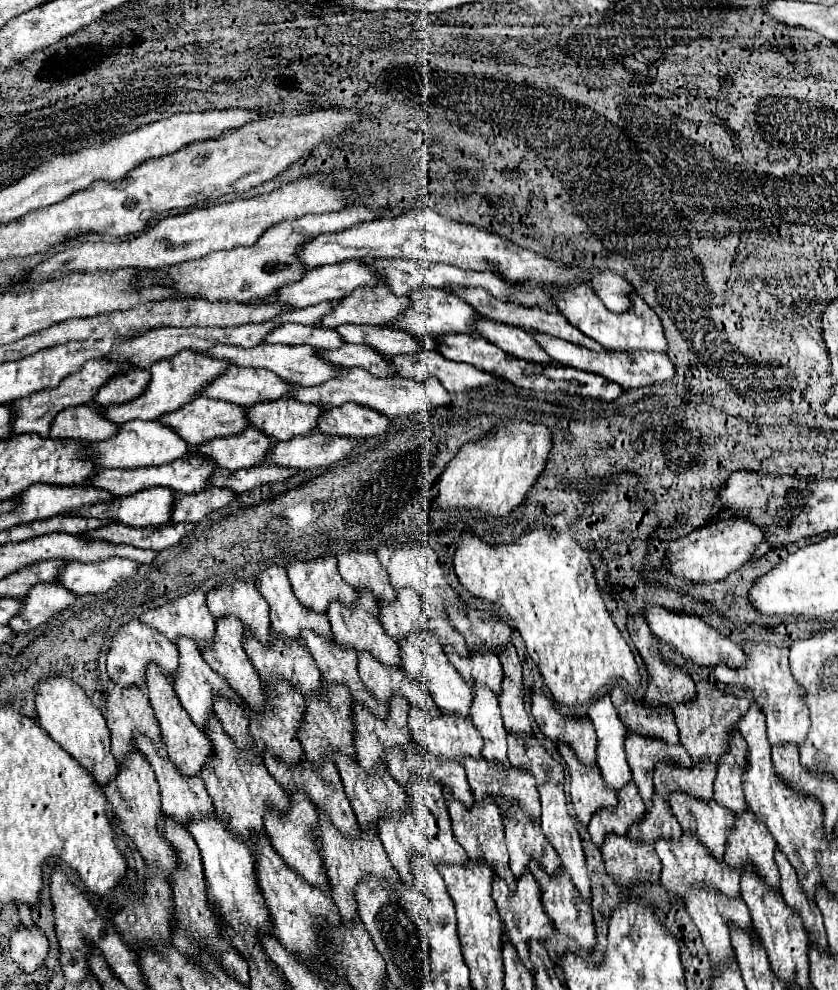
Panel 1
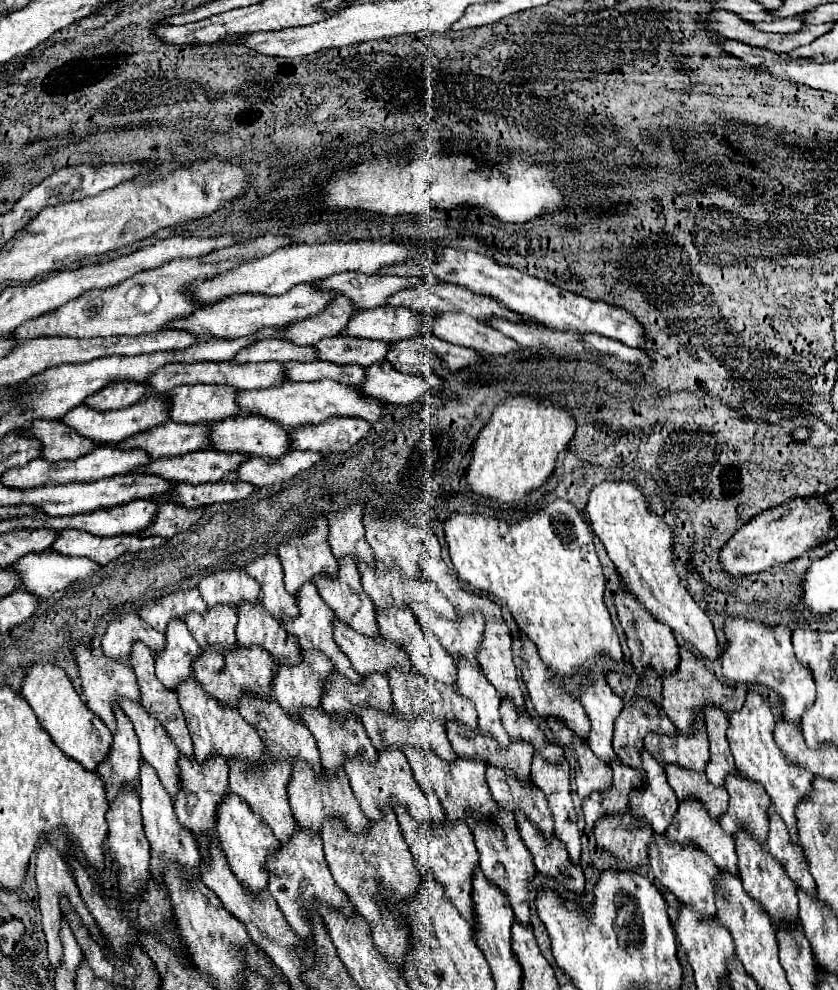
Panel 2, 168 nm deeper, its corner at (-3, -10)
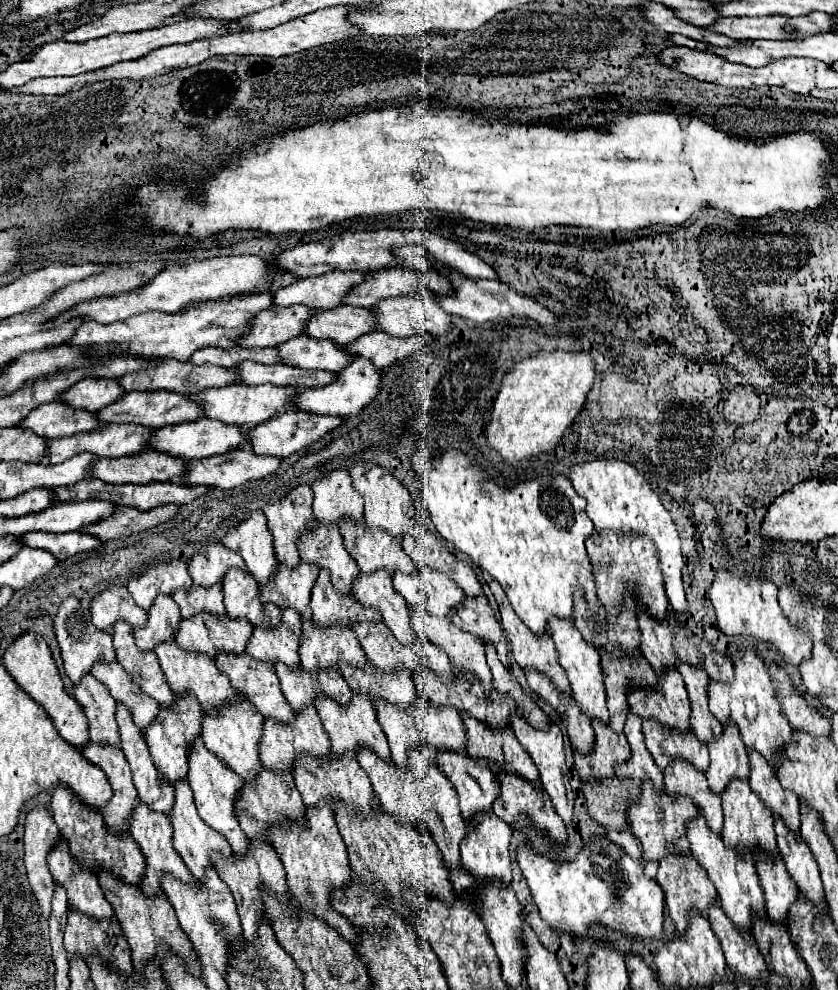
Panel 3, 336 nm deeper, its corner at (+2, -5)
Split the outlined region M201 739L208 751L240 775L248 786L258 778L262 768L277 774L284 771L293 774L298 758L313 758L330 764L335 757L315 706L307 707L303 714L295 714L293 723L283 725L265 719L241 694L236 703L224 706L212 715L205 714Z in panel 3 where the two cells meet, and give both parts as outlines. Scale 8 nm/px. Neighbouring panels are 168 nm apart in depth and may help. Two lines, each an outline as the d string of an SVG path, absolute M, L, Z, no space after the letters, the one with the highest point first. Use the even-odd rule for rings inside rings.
M241 694L234 704L224 706L212 715L205 714L202 741L228 769L235 771L250 786L260 775L263 765L260 761L260 743L264 735L265 718Z
M315 706L307 707L303 714L295 714L294 722L288 725L277 723L272 719L265 719L264 735L260 743L260 761L263 768L266 768L267 771L272 771L272 773L278 774L289 771L289 774L293 774L297 759L303 757L313 758L329 764L332 758L335 757L329 735L324 730Z

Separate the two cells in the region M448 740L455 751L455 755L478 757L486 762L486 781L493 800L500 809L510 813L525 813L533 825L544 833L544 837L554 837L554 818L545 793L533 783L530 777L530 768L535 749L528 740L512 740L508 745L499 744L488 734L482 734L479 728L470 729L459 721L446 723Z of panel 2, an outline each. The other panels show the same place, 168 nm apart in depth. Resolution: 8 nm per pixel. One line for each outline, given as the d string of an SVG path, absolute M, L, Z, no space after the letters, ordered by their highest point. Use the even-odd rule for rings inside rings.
M448 721L446 733L455 755L478 757L486 764L513 769L518 780L531 780L530 768L536 752L528 740L512 740L502 745L490 735L482 734L478 727L470 729L459 721Z
M486 764L486 781L500 809L510 813L520 810L544 833L545 838L554 837L554 818L547 797L532 780L518 780L513 769Z

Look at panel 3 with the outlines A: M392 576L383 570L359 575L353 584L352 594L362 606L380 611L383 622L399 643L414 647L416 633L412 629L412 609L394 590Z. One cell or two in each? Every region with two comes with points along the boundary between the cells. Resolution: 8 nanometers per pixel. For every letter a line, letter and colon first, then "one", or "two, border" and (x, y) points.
A: one

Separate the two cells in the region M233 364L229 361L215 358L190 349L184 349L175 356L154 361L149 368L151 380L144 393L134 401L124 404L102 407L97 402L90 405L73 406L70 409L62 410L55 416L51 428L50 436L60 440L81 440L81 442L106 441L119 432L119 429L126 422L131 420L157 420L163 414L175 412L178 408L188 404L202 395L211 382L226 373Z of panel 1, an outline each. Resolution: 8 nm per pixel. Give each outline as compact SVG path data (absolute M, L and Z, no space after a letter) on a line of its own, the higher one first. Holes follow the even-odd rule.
M184 349L175 356L163 358L158 362L154 361L152 367L149 368L151 380L144 393L132 402L104 407L104 414L112 422L122 425L136 419L157 420L163 414L175 412L184 404L198 398L202 395L202 390L205 390L211 382L216 381L216 378L222 376L231 367L233 364L229 361L215 358L201 351Z
M94 402L62 410L55 416L49 435L60 440L100 442L115 436L121 426L112 422L104 414L104 407Z

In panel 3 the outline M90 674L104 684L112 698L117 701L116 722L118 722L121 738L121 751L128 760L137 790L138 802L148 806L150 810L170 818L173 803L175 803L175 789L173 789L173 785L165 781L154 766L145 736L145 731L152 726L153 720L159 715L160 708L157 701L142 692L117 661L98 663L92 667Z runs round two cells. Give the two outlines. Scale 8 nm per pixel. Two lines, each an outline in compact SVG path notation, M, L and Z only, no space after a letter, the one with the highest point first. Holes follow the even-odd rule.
M117 661L98 663L92 667L90 674L107 687L117 703L128 708L134 726L145 734L159 715L160 708L157 701L142 692Z
M117 703L116 722L118 722L121 738L121 751L124 752L124 756L128 760L132 772L138 802L148 806L150 810L170 818L173 803L175 803L175 789L173 789L173 785L170 785L170 783L165 781L163 776L158 773L152 761L145 734L142 734L142 732L134 726L130 711L121 703Z

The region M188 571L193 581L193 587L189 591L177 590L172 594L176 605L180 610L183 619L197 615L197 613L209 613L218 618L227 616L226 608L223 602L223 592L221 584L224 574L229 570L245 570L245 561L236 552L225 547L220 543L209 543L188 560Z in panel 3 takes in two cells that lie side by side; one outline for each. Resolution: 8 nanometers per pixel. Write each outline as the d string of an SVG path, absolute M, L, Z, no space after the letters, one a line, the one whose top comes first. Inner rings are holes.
M209 543L188 560L188 571L193 585L212 587L222 584L229 570L245 570L245 561L236 552L220 543Z
M221 584L212 587L193 585L189 591L177 590L171 596L183 619L190 619L197 613L209 613L218 618L227 616Z

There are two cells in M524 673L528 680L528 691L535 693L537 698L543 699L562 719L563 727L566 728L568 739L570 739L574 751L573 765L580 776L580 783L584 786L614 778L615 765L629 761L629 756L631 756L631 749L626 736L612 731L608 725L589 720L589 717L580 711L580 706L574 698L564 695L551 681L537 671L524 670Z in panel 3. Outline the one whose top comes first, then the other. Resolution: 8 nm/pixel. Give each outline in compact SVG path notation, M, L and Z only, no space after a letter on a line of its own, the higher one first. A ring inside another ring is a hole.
M524 670L524 673L528 680L528 691L535 693L537 698L543 699L562 719L574 753L579 756L590 755L595 744L594 728L589 717L580 711L576 700L564 695L537 671Z
M591 720L595 732L595 744L590 755L574 753L574 767L584 785L601 783L615 776L615 765L629 761L631 749L624 734L619 734L610 726Z

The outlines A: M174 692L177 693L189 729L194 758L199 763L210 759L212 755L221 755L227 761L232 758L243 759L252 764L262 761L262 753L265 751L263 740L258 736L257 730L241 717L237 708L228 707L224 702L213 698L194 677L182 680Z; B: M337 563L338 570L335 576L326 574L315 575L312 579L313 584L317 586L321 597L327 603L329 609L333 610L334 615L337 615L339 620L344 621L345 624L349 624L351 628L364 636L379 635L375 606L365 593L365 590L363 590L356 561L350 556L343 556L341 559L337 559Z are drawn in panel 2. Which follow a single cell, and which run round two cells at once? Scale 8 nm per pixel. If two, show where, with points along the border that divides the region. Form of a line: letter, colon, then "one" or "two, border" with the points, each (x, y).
A: one
B: one

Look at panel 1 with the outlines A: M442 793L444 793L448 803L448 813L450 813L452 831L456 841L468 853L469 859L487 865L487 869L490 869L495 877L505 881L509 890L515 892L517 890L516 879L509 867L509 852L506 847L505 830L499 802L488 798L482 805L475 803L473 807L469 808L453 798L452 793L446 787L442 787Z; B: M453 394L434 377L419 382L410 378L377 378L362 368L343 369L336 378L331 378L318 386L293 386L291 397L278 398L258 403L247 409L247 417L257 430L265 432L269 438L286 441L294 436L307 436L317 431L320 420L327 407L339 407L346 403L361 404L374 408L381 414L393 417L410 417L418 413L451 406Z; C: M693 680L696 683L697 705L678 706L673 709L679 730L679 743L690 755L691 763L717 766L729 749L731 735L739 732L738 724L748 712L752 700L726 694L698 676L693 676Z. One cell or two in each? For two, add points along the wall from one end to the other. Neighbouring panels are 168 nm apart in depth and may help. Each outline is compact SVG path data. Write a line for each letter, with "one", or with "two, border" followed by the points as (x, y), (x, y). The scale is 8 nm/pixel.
A: one
B: two, border (291, 397), (293, 396), (304, 403), (313, 402), (326, 407)
C: one

